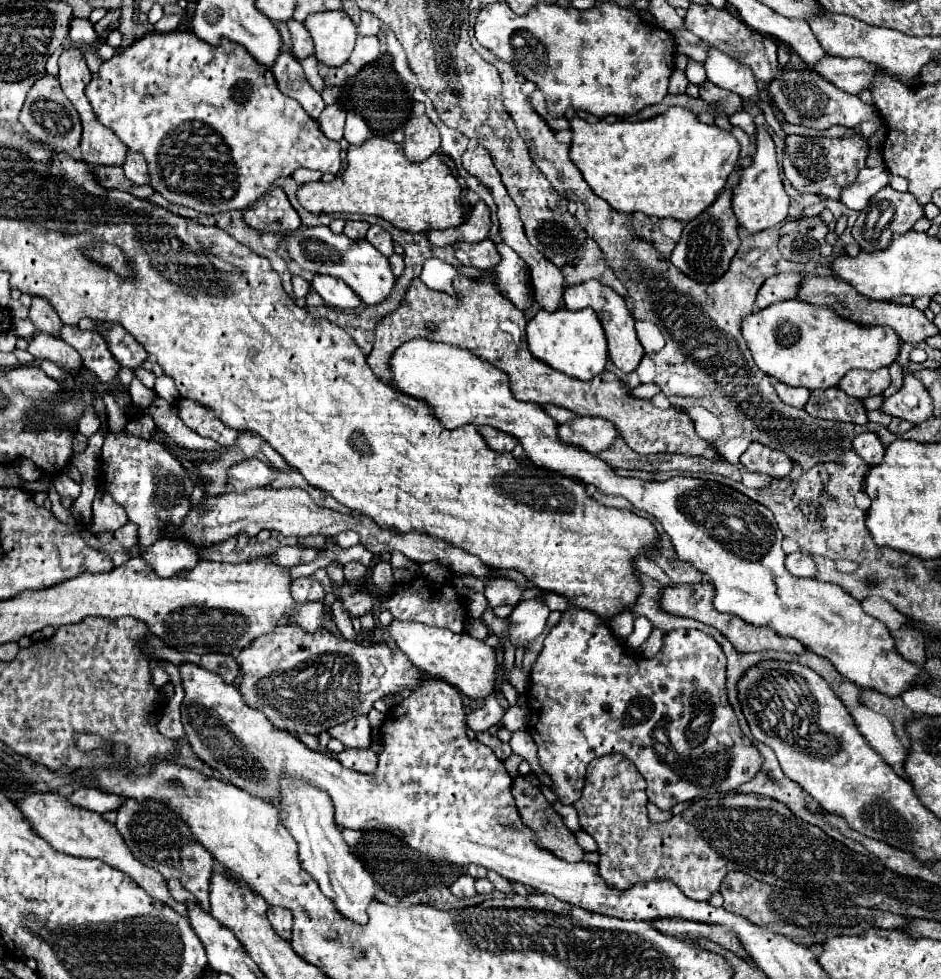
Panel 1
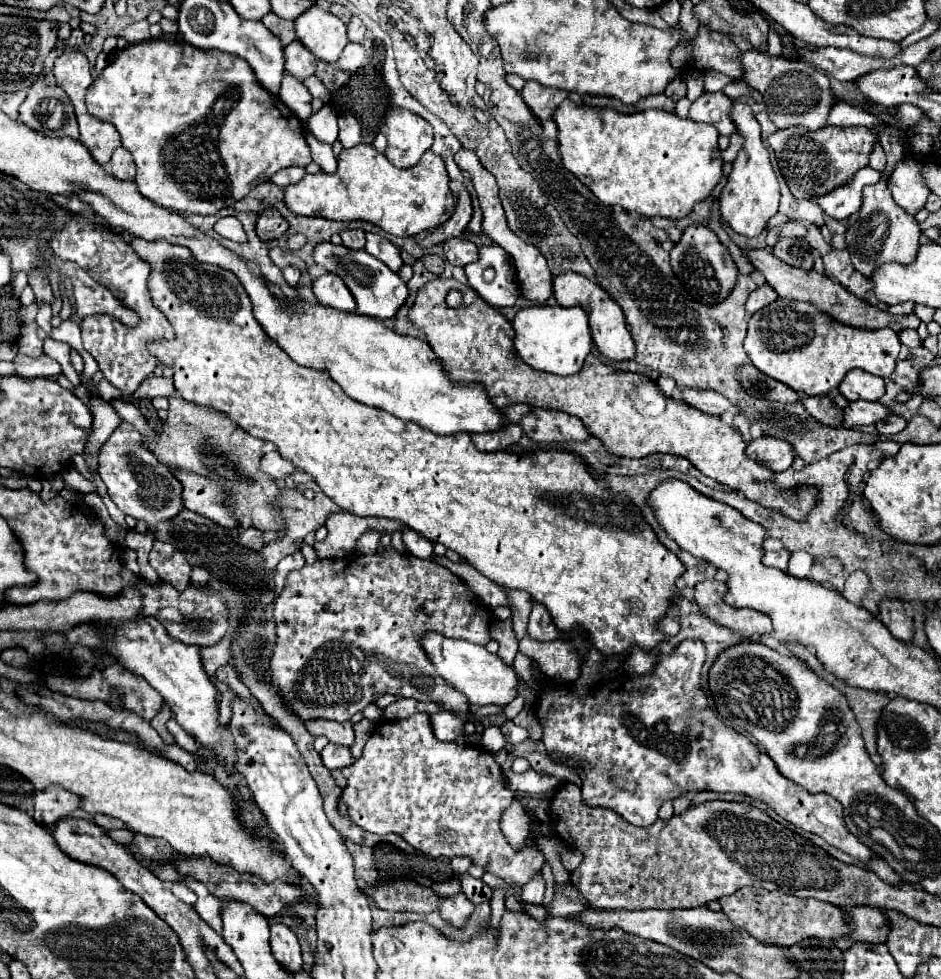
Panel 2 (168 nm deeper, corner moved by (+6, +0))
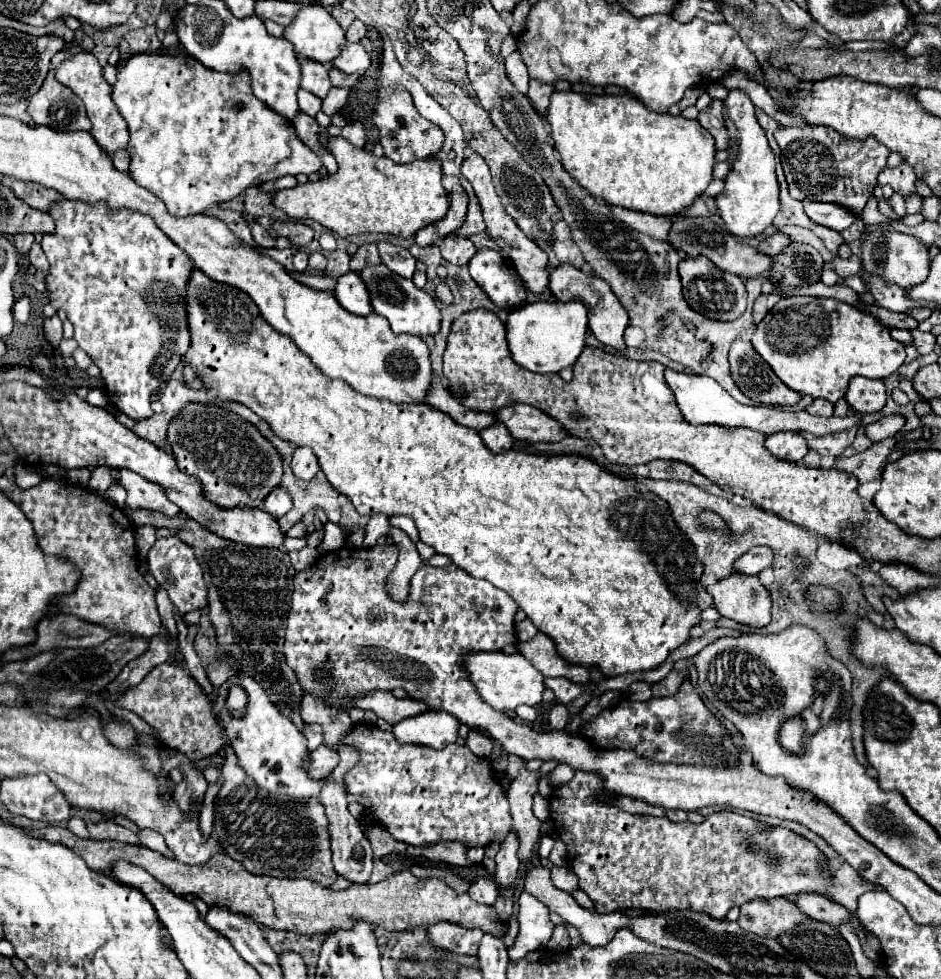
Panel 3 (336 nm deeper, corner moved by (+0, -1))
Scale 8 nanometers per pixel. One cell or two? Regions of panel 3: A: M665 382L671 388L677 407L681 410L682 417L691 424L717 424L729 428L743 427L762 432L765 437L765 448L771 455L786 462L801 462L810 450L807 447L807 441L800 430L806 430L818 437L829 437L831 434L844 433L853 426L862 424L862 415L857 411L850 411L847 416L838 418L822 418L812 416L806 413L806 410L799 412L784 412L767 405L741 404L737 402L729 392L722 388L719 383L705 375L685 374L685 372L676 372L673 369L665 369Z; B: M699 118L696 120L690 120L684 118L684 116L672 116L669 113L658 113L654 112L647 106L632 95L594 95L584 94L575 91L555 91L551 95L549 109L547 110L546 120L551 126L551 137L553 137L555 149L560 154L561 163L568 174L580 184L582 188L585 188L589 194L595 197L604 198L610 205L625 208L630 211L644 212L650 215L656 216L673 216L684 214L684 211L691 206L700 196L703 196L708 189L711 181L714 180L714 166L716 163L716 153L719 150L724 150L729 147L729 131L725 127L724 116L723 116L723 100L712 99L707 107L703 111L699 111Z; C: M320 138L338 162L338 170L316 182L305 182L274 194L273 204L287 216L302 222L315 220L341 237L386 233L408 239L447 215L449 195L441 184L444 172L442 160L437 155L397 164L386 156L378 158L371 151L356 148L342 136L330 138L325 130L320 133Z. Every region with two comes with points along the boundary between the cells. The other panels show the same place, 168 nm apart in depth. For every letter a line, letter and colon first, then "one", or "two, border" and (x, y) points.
A: two, border (797, 431), (775, 431), (766, 435)
B: two, border (696, 119), (713, 138), (715, 147), (718, 150)
C: one

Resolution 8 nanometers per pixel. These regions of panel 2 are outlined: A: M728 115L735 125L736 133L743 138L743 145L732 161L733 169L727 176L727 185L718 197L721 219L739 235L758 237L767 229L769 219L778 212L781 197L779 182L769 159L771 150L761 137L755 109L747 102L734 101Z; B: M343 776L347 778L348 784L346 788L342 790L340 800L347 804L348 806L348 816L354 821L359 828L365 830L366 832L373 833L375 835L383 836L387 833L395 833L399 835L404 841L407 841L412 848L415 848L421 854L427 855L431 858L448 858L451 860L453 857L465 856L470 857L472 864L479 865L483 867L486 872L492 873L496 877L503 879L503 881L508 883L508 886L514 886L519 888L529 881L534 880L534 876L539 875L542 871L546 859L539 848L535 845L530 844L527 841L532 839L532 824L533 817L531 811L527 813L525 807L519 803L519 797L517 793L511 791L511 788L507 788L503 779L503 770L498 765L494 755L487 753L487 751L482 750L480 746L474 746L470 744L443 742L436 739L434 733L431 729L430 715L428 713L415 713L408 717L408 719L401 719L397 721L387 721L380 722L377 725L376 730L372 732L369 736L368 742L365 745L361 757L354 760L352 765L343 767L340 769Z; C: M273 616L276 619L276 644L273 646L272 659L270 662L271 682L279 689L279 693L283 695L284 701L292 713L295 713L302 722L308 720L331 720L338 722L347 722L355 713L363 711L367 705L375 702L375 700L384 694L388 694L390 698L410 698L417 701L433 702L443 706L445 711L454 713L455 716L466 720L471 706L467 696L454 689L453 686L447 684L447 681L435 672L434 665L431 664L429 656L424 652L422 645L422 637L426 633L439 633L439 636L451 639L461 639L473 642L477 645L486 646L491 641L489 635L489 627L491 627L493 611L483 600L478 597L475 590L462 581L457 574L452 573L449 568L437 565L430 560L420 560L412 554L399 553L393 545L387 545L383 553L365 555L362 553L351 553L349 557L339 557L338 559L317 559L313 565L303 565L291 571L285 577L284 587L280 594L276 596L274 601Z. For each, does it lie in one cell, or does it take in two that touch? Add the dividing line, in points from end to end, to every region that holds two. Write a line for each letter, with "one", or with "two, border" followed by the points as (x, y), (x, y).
A: one
B: two, border (517, 797), (502, 811), (499, 827), (505, 838), (516, 849), (530, 844)
C: one

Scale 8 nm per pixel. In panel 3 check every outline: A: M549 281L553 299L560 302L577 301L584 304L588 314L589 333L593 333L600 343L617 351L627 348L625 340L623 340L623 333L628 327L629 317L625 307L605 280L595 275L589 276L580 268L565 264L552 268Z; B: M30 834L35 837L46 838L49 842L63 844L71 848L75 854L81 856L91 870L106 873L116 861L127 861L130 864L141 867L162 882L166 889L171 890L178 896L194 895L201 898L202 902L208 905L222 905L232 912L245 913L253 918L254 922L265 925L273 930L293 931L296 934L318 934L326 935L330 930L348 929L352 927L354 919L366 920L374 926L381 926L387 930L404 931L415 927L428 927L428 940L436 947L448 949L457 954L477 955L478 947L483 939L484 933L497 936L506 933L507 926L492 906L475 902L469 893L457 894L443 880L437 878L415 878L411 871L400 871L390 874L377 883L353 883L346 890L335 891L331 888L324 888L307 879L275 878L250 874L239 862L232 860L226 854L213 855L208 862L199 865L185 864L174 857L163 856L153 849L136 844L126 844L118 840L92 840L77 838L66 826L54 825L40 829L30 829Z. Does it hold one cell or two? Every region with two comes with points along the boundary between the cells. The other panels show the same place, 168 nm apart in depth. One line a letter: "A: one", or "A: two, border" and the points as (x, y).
A: one
B: two, border (427, 926), (436, 921), (444, 920), (453, 921), (465, 927), (477, 927), (484, 932)

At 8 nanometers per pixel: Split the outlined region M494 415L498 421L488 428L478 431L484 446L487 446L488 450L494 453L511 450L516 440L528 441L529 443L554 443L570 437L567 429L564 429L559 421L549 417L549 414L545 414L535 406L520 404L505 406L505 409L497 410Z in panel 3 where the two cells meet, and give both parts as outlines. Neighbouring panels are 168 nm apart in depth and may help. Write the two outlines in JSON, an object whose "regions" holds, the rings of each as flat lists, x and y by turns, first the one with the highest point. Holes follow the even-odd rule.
{"regions":[[[510,405,494,412,513,438,529,443,554,443,570,437,567,429,549,414,531,405]],[[495,422,495,424,478,431,481,435,484,446,494,453,506,452,511,450,516,439,510,435,509,429,505,427,502,422]]]}

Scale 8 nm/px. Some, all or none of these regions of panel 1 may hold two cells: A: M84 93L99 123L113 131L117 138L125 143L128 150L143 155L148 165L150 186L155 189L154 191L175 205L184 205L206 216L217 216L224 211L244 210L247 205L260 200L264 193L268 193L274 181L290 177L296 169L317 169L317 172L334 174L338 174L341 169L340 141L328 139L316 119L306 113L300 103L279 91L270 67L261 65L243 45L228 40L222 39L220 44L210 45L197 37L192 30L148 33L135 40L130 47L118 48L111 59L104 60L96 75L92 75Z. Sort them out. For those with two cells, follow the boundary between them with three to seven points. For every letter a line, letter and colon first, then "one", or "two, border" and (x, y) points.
A: one

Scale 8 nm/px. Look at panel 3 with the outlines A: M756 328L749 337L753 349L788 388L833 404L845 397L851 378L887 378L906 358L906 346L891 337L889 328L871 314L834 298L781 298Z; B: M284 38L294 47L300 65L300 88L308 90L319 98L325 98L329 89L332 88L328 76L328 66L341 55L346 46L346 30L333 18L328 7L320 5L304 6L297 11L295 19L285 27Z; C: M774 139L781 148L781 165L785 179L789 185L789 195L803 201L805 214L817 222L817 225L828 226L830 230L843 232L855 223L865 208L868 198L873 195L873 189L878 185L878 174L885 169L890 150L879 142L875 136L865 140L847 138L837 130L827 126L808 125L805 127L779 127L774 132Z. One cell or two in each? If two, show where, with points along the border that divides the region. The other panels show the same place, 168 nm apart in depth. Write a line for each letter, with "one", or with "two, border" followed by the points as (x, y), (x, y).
A: one
B: two, border (299, 58), (301, 56), (308, 57), (327, 66)
C: two, border (803, 201), (805, 199), (831, 201), (848, 207), (858, 215)

